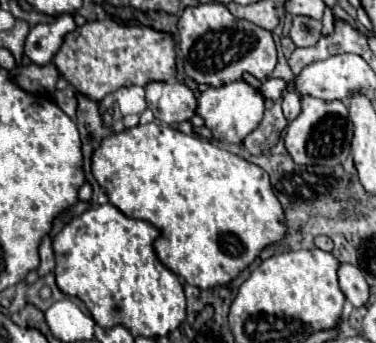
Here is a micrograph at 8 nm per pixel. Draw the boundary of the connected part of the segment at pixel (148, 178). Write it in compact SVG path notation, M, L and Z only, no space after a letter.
M156 123L136 125L102 139L92 155L92 175L116 209L128 217L148 221L160 231L160 237L154 241L160 263L188 285L200 289L232 281L266 245L286 235L282 207L270 187L266 171L212 141L186 135L170 125L160 125L160 129Z

